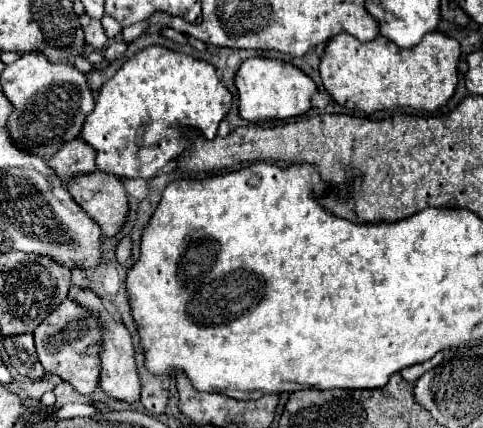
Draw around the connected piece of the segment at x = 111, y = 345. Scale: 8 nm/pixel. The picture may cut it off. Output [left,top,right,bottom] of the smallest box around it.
[76,290,140,402]

